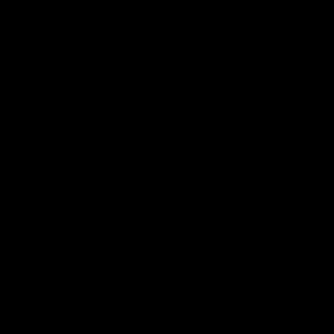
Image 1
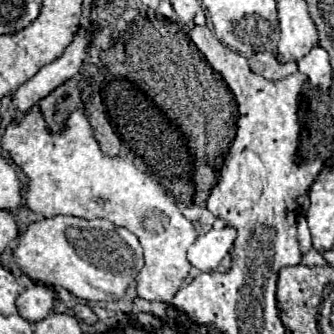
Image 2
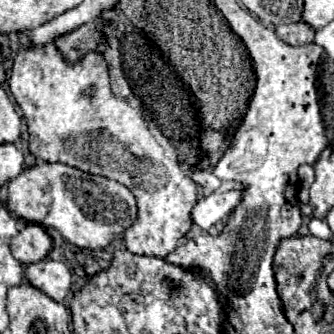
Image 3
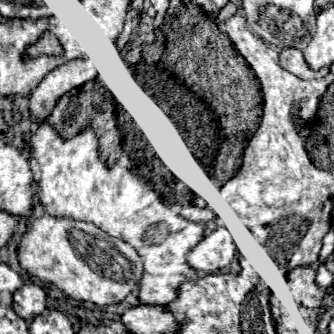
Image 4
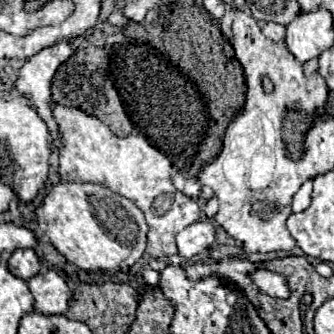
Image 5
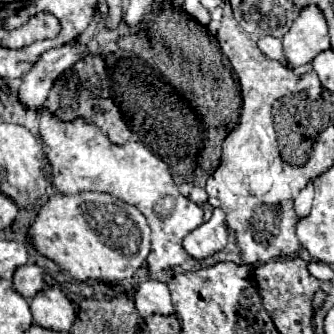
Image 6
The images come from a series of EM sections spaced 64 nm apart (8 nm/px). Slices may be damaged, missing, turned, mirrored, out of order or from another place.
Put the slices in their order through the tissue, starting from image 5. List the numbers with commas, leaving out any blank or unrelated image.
5, 6, 4, 2, 3

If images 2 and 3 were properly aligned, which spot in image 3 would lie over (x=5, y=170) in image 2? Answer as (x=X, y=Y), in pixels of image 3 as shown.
(x=13, y=113)

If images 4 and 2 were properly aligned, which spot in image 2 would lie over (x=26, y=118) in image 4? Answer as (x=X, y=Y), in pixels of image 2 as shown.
(x=9, y=124)

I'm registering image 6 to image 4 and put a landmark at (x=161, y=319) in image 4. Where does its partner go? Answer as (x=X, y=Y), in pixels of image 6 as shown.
(x=160, y=297)

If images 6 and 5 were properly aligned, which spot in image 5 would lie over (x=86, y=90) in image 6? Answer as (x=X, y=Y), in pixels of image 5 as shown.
(x=92, y=72)

